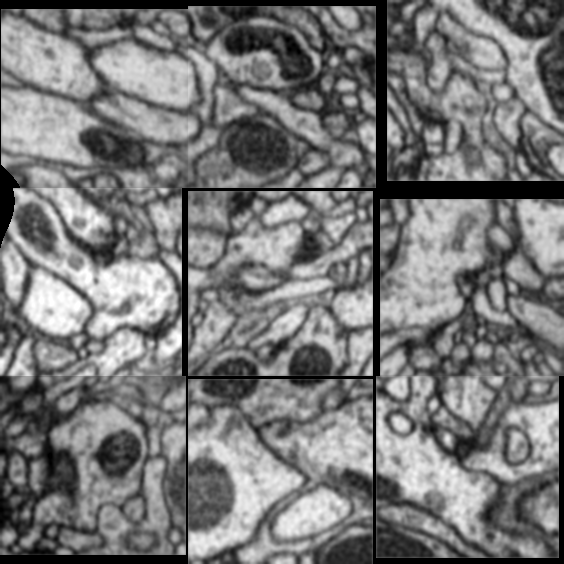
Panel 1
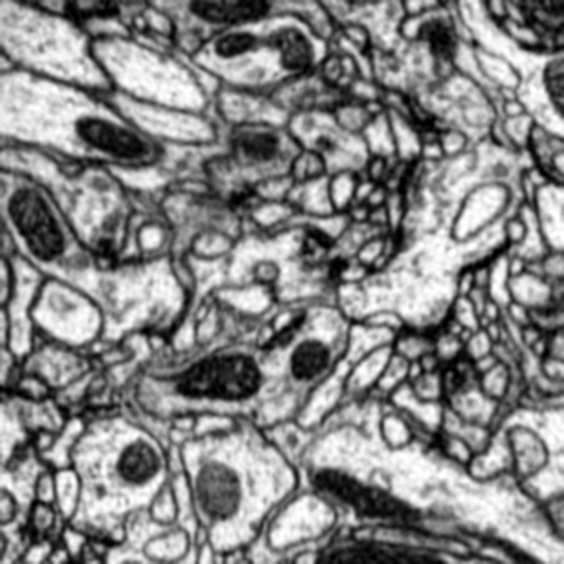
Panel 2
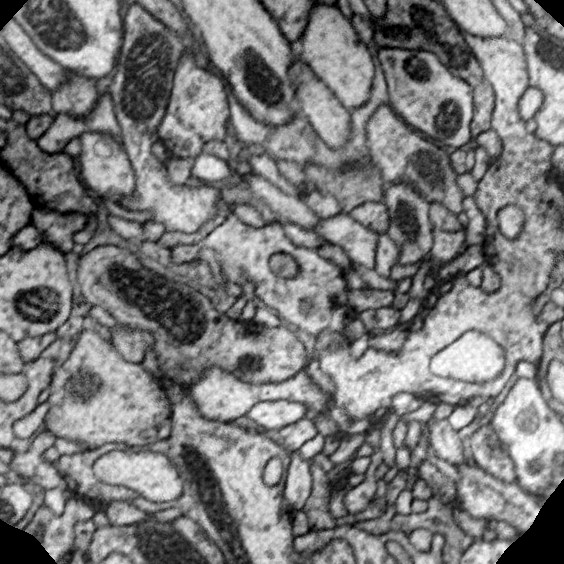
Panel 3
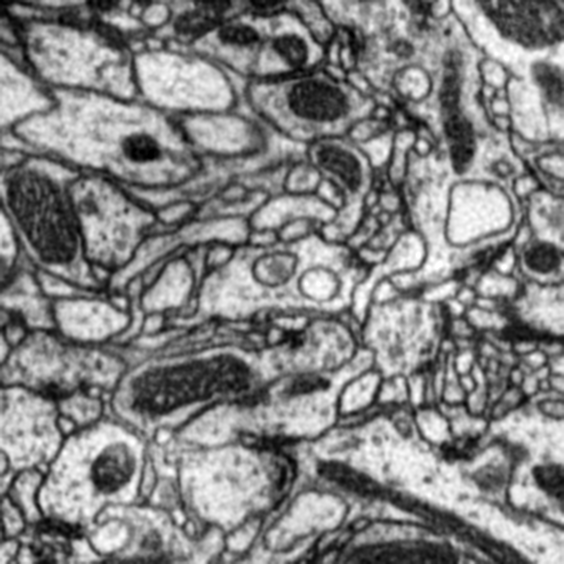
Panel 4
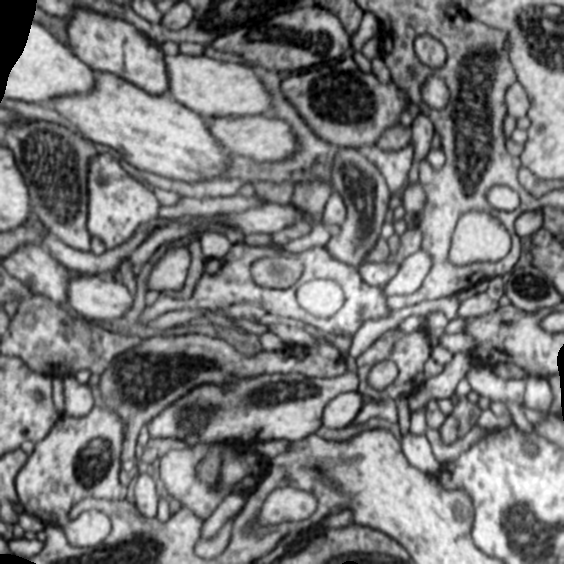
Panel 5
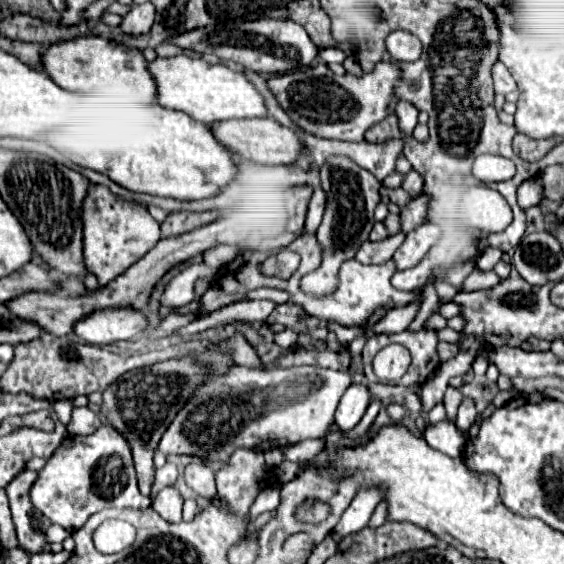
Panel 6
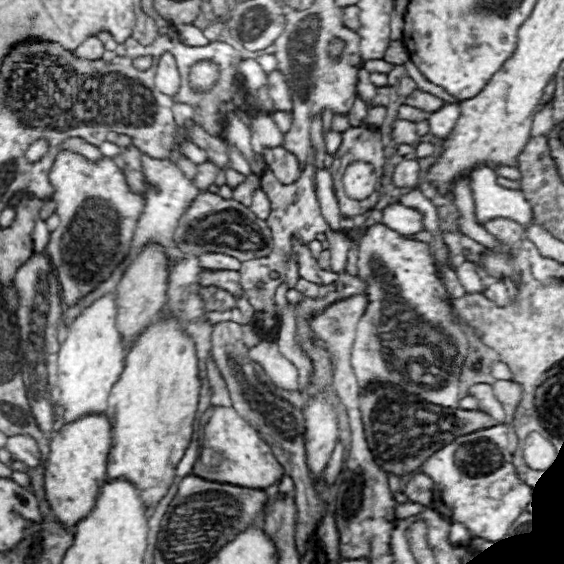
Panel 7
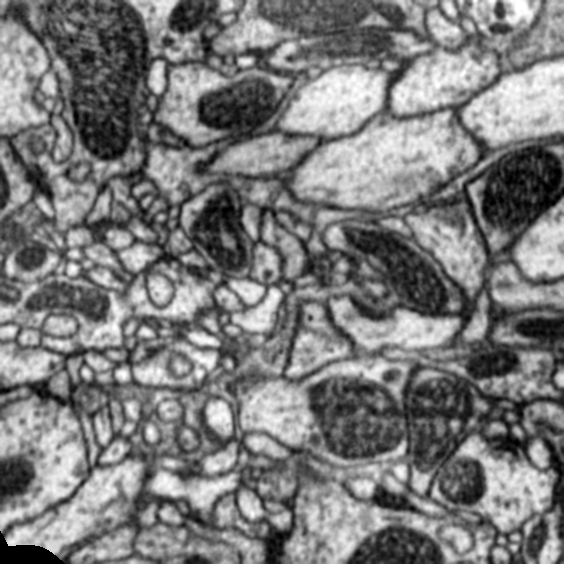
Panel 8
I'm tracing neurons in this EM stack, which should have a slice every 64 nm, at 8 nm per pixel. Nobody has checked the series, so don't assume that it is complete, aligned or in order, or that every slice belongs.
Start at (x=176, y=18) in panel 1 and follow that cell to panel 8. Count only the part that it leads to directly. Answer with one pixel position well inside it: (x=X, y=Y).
(x=448, y=35)

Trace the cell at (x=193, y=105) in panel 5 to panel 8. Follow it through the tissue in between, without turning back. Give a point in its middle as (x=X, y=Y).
(x=342, y=99)

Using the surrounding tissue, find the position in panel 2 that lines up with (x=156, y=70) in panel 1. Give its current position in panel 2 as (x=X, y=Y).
(x=144, y=67)

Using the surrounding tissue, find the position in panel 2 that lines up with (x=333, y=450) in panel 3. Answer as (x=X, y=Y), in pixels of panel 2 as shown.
(x=432, y=367)

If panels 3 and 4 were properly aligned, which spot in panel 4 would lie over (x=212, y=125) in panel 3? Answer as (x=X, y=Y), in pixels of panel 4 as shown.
(x=125, y=213)

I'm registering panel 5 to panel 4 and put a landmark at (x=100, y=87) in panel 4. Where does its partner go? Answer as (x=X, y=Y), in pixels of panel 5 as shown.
(x=126, y=74)

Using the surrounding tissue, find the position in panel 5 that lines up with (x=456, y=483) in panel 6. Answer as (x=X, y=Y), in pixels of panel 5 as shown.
(x=429, y=504)

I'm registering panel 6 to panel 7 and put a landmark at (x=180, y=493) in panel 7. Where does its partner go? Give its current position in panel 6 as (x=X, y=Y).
(x=75, y=176)

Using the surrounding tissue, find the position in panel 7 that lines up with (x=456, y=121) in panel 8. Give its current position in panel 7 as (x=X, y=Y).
(x=123, y=467)

